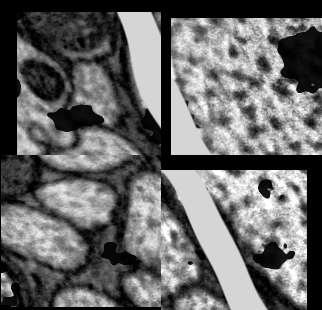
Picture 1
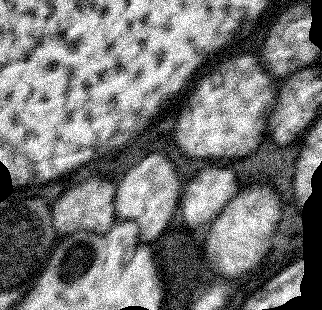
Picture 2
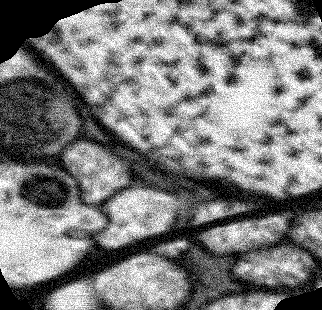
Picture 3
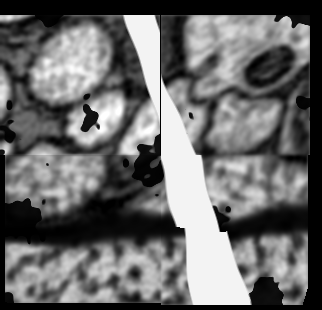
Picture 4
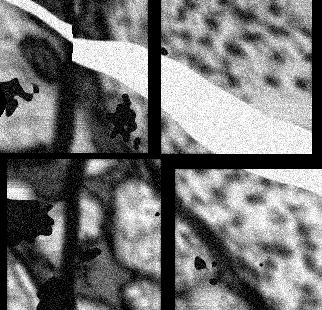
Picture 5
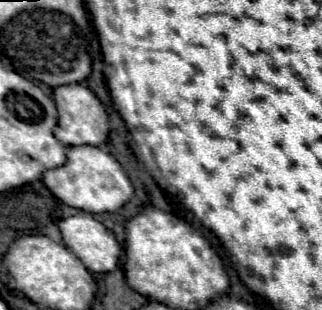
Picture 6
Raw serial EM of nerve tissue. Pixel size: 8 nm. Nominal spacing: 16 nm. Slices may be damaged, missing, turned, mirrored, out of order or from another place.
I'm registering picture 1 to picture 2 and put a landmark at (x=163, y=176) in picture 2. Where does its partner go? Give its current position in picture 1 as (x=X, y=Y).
(x=106, y=157)

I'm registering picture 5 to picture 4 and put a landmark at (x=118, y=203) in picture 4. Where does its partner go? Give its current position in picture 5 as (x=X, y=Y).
(x=150, y=166)

